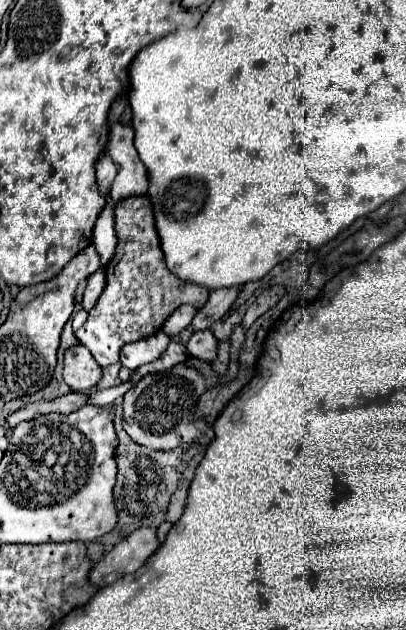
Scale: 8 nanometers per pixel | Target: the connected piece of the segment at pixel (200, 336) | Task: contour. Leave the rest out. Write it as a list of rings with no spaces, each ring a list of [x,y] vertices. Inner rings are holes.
[[[204,329],[204,331],[196,331],[190,337],[186,349],[190,355],[194,355],[198,359],[212,361],[216,357],[216,351],[218,351],[218,341],[214,339],[214,335],[208,329]]]

